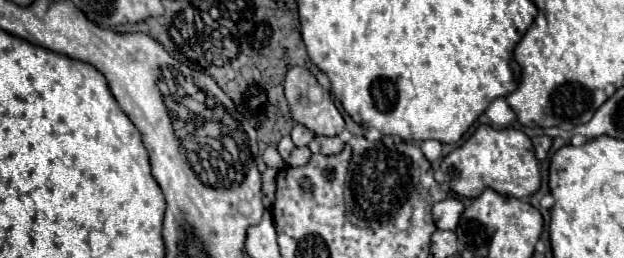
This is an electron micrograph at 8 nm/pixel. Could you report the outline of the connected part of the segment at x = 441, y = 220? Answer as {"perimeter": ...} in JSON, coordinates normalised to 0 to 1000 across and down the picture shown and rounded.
{"perimeter":[[[723,764],[694,795],[694,841],[697,841],[697,864],[704,888],[729,895],[739,826],[742,826],[742,787],[732,771],[723,771]]]}

